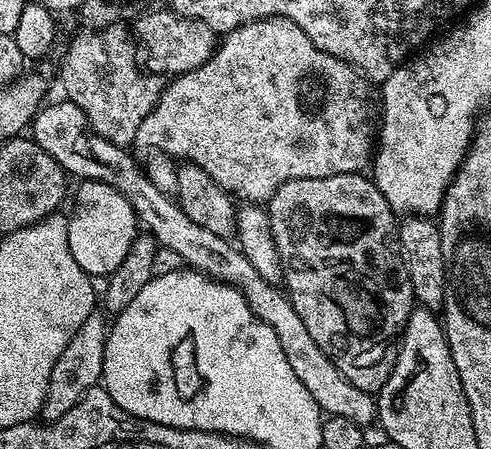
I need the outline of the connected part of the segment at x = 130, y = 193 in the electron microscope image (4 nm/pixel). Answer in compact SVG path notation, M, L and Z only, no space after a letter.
M49 102L41 106L30 124L30 138L39 147L46 149L46 153L50 153L69 176L77 175L77 180L80 181L97 179L118 188L131 201L143 230L145 227L157 239L160 247L174 249L174 253L178 253L178 257L189 268L219 279L221 283L239 287L248 298L253 313L274 329L282 351L290 361L290 369L294 369L298 381L302 381L302 385L310 389L310 397L314 397L321 412L345 415L361 425L368 425L371 419L373 422L378 415L378 403L373 392L358 389L358 385L351 383L336 368L334 361L330 361L330 357L322 353L320 346L314 342L314 337L310 337L310 329L306 329L302 317L298 317L298 309L294 309L287 294L281 288L279 291L273 280L262 277L262 273L258 273L258 269L250 265L248 258L240 252L239 246L231 238L210 233L210 229L202 229L202 225L186 217L179 202L158 189L158 185L148 179L143 166L136 167L135 157L128 155L132 153L95 131L86 113L76 103L63 102Z

